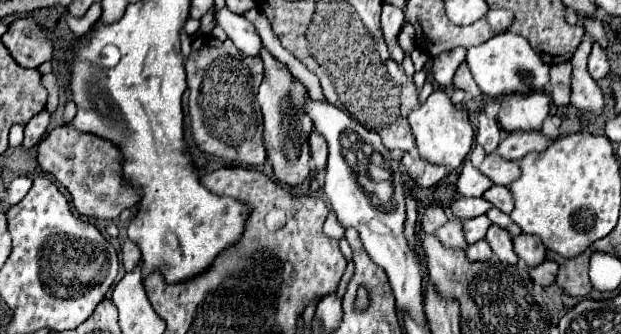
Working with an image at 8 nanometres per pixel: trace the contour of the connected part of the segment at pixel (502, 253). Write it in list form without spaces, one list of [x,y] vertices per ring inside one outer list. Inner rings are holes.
[[[492,225],[490,231],[486,233],[486,239],[498,259],[502,259],[504,263],[510,263],[510,265],[518,263],[518,255],[514,253],[514,245],[512,245],[512,235],[506,229]]]

